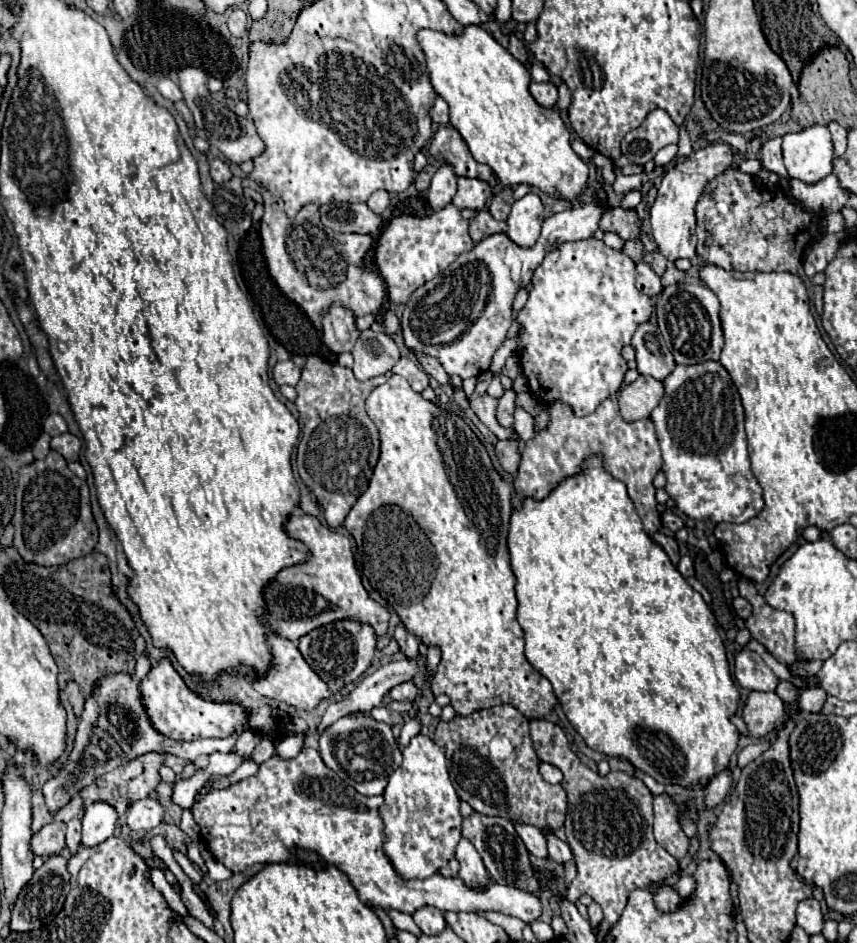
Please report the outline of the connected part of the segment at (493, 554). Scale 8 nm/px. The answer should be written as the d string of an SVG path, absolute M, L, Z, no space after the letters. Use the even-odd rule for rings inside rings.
M392 374L388 378L388 382L384 382L382 386L374 388L366 400L366 412L372 418L372 422L378 426L380 430L380 460L374 468L372 480L368 490L358 498L358 502L352 506L350 514L346 516L346 530L354 536L356 540L356 548L362 554L362 564L364 564L364 574L368 576L370 584L380 592L382 598L386 598L386 602L394 608L394 612L400 616L402 624L406 626L406 630L414 636L418 636L418 640L426 646L436 646L440 648L440 666L430 682L430 690L434 696L446 694L450 698L450 706L456 710L456 716L470 716L476 710L482 708L492 708L498 704L510 704L516 710L520 710L528 720L532 718L546 718L552 708L556 706L558 698L552 690L552 684L530 666L530 662L524 656L524 634L522 628L516 620L516 608L518 608L518 600L516 600L516 576L510 568L510 558L508 558L508 550L506 550L506 536L508 536L508 524L510 524L510 514L512 514L512 504L510 504L510 486L506 480L502 480L502 476L496 472L496 468L492 468L492 460L484 448L484 444L476 438L476 434L470 430L470 426L456 414L442 410L440 406L436 406L434 402L424 400L418 392L414 392L410 388L410 384L402 378Z

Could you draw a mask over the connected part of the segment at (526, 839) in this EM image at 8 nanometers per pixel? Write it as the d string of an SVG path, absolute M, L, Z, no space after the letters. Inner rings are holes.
M512 822L518 836L522 838L522 842L526 844L528 852L532 852L534 856L538 858L546 858L548 856L548 850L546 850L546 838L544 834L536 828L536 826L530 826L530 824L520 824L520 822Z

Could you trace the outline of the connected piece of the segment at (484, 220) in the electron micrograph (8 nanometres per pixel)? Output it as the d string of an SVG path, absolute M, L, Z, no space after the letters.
M486 210L478 212L478 216L470 220L470 236L474 238L474 242L480 242L480 240L484 240L496 232L506 234L506 230L508 230L506 222L492 218L492 214Z

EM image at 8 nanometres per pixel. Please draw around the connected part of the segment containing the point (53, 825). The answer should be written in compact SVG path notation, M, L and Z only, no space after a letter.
M52 820L42 830L32 834L30 848L36 856L52 856L58 854L64 848L64 836L66 836L66 824Z

